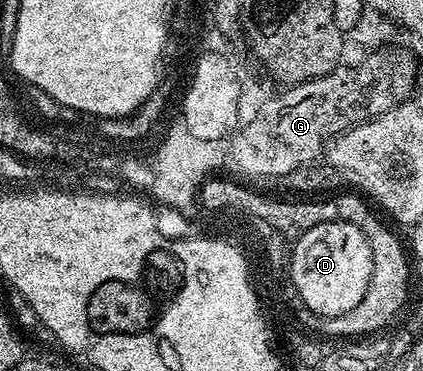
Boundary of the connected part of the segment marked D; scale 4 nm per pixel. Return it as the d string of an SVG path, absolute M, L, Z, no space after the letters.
M335 220L310 227L291 251L292 281L302 303L322 317L342 315L362 300L370 287L371 251L366 235L350 222Z

